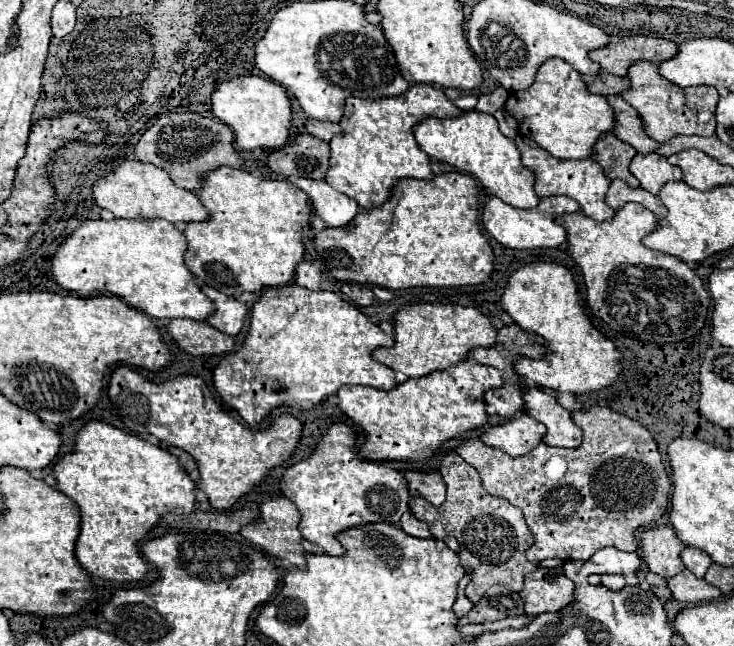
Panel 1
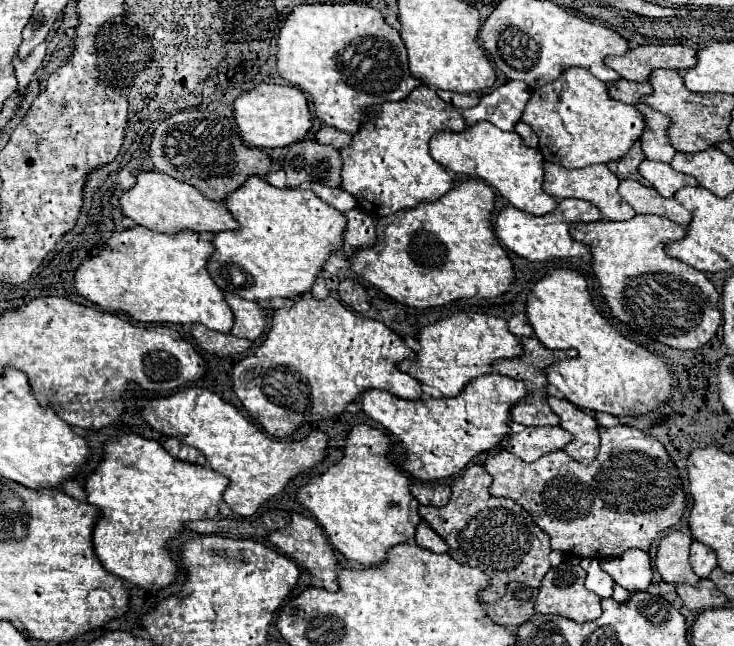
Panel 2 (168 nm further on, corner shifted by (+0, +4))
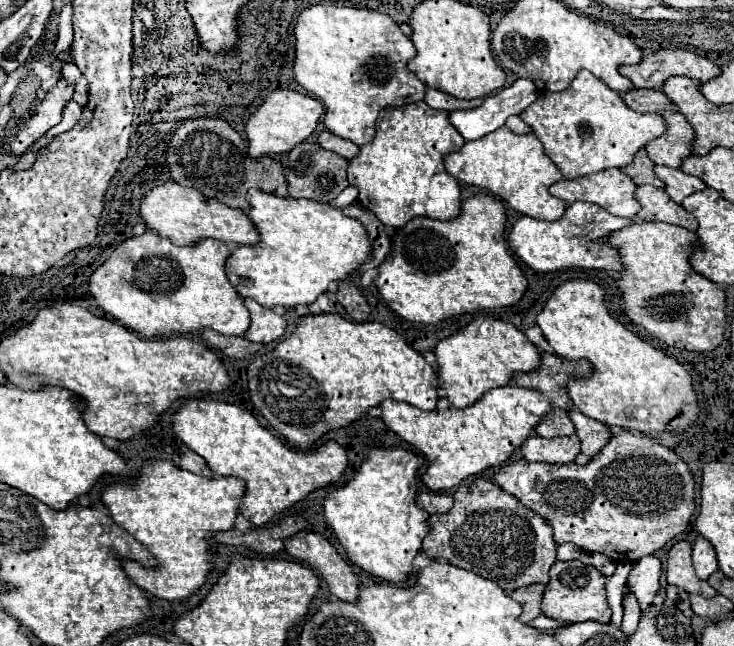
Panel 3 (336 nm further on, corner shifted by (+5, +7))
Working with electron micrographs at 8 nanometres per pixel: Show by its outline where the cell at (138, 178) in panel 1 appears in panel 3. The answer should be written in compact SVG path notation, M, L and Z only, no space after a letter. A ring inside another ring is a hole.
M174 181L154 187L142 199L140 213L150 229L174 241L174 245L178 247L196 245L202 239L220 239L224 243L234 243L234 245L256 245L260 241L260 233L256 225L250 221L250 217L246 217L246 213L238 209L230 209L224 203L216 199L208 199L200 191L192 187L182 187Z

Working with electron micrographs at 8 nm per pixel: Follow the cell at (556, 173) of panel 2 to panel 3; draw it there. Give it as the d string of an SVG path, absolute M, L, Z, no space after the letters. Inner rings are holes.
M606 169L584 179L562 179L550 187L550 193L566 203L588 201L596 203L612 215L636 217L640 203L634 197L634 181L620 169Z

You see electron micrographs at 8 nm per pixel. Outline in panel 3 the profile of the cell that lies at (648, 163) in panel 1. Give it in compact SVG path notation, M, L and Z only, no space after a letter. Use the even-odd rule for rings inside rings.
M654 167L654 173L658 179L662 179L666 183L666 191L670 195L670 199L674 203L682 203L684 197L702 191L706 187L706 183L694 175L686 175L680 169L668 169L668 167Z

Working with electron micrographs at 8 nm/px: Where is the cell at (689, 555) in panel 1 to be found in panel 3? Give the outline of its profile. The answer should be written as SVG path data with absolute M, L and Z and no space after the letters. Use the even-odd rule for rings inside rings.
M704 537L696 539L692 559L694 559L694 567L696 567L696 573L700 579L708 579L718 569L718 559L716 559L714 547Z

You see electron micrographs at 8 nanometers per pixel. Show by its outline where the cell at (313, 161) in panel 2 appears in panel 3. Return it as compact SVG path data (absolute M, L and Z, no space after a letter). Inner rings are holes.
M306 141L304 145L296 145L296 149L288 153L288 167L286 167L288 195L294 199L312 199L330 205L350 185L346 179L346 167L348 161L344 157L322 149L318 143Z

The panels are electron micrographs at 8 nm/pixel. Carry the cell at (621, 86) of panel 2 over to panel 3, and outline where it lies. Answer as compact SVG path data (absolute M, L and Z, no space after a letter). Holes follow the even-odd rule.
M634 89L632 93L622 95L626 105L638 113L660 113L660 111L678 111L678 107L668 101L662 91L648 91L648 89Z

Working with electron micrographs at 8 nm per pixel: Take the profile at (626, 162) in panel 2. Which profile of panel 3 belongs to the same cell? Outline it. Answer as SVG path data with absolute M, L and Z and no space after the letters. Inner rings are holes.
M644 149L636 155L636 161L632 165L624 167L622 171L628 177L632 177L632 181L636 181L636 185L654 185L654 187L664 189L664 181L656 179L656 175L654 175L654 163L648 159L648 155L646 155Z

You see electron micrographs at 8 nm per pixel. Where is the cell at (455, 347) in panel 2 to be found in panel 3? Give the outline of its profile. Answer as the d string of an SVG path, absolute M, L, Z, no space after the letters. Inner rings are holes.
M476 319L456 335L440 341L434 353L440 365L440 387L456 409L474 405L484 393L508 385L516 373L530 373L540 367L538 347L520 329L500 319Z

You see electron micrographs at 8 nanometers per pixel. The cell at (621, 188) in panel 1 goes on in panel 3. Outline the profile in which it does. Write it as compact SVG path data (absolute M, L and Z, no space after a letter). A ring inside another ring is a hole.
M640 185L636 189L636 199L642 205L642 209L636 215L636 219L640 221L664 221L670 225L680 225L688 231L698 229L698 221L682 205L676 205L664 189Z

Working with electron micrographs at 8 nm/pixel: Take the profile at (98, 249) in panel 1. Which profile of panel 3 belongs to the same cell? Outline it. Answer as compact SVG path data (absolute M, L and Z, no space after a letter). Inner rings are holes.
M146 231L118 245L114 255L92 273L90 293L108 315L146 339L204 329L242 337L250 327L250 313L226 277L224 263L230 253L230 247L216 239L204 239L194 247L176 247L154 231Z

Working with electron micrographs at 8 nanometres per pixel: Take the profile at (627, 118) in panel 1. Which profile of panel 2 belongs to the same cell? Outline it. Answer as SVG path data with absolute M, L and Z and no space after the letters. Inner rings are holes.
M639 102L635 108L643 114L645 118L645 130L641 134L641 146L645 152L645 158L649 160L661 160L661 162L671 162L675 156L675 148L669 144L669 138L665 136L665 130L669 126L669 118L661 116L647 104Z

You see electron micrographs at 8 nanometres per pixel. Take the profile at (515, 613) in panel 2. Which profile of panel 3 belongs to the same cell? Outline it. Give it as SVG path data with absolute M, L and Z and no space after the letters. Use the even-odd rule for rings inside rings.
M536 583L536 585L528 585L528 587L522 587L522 589L516 589L512 593L512 599L518 601L522 605L522 621L524 623L530 623L532 619L536 619L542 611L540 611L540 601L542 601L542 595L546 591L546 585L542 583Z

